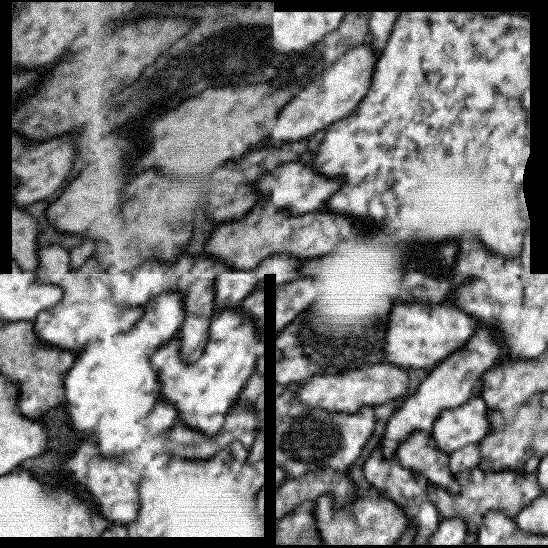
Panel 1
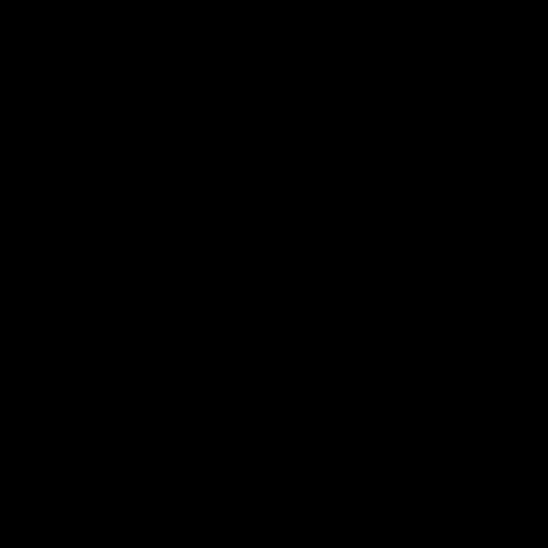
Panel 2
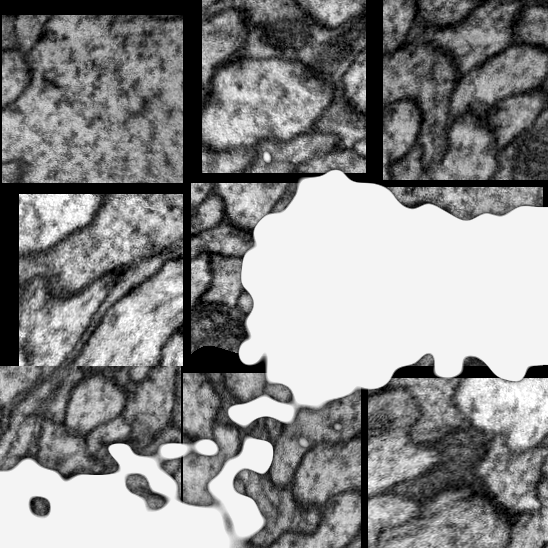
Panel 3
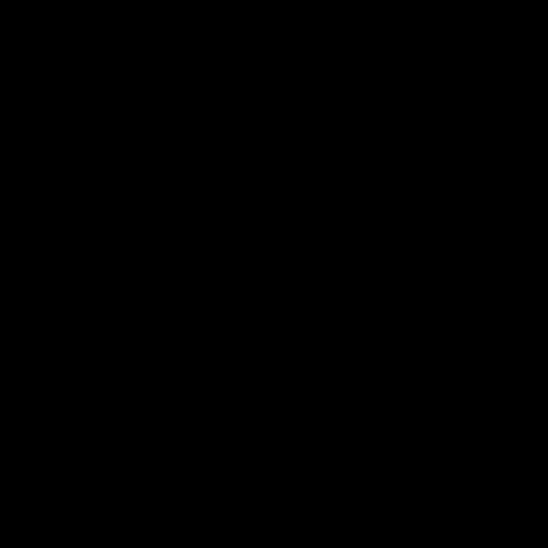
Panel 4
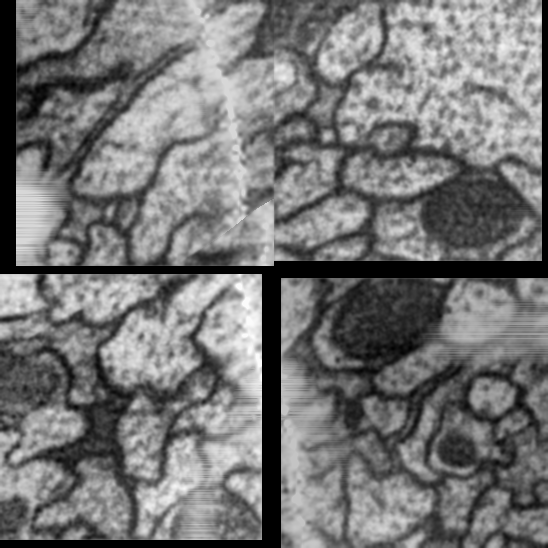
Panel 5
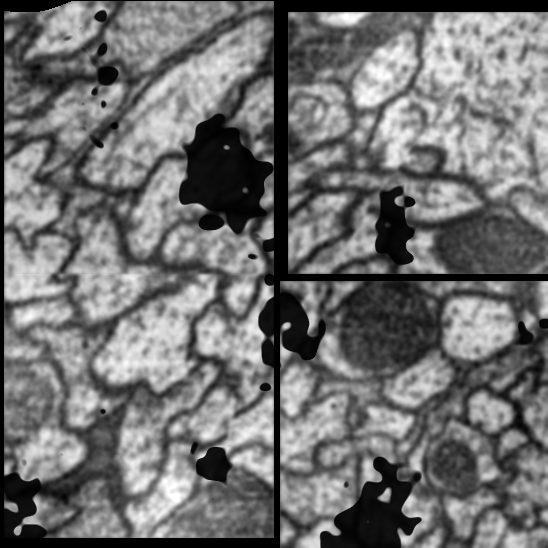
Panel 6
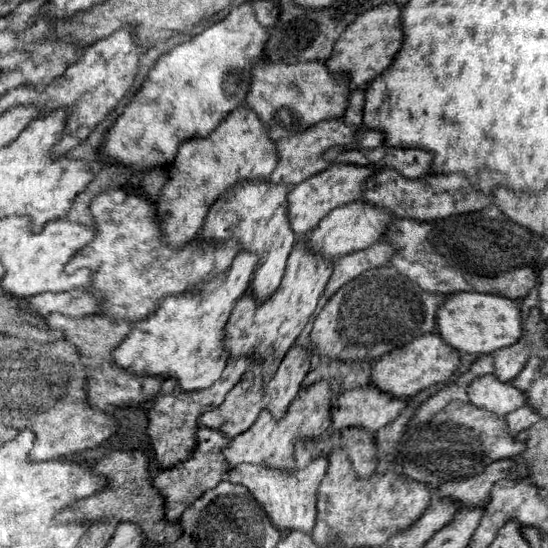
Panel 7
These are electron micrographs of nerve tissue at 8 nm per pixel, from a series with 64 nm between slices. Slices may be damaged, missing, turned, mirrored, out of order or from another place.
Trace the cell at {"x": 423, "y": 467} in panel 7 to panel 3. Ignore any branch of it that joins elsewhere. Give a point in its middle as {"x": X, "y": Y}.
{"x": 58, "y": 453}

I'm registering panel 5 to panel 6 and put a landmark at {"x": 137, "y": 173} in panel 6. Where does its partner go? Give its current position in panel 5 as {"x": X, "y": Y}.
{"x": 149, "y": 160}

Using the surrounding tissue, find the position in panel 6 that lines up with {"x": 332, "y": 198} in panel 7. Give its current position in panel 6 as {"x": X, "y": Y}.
{"x": 327, "y": 225}

